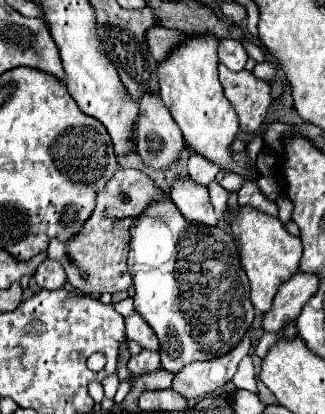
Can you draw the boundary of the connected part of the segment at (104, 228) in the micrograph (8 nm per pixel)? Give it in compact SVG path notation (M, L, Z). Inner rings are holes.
M117 170L117 174L107 182L105 190L97 194L95 212L85 222L83 230L67 244L53 240L53 244L49 244L47 256L51 260L61 262L61 266L67 272L69 284L83 294L115 294L121 290L129 290L129 230L133 226L133 220L141 216L141 212L157 200L169 200L169 192L161 190L147 174L143 174L141 170Z

